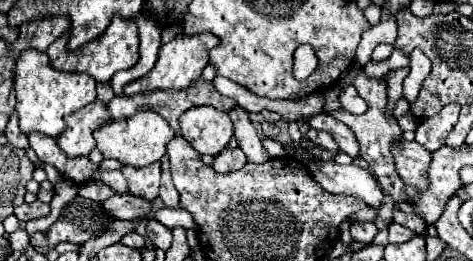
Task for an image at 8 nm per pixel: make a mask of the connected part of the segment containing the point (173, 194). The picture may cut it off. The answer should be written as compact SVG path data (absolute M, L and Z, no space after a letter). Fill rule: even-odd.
M166 154L160 158L160 164L162 164L162 186L160 186L160 198L162 198L162 202L164 202L166 206L174 208L174 206L178 206L178 198L180 198L180 196L178 196L174 184L172 184L172 178L170 178L170 164L168 164L168 156L166 156Z

